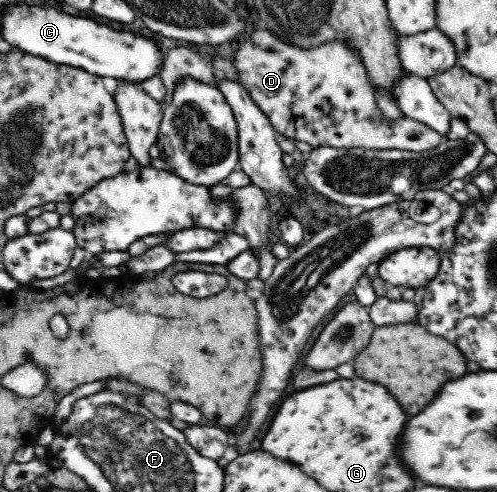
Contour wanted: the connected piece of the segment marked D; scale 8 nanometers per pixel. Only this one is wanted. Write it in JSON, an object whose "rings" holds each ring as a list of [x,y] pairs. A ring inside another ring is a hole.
{"rings":[[[259,27],[234,53],[234,66],[239,74],[238,82],[246,88],[251,100],[267,115],[274,130],[288,139],[299,140],[313,149],[332,147],[335,149],[405,150],[427,152],[445,142],[443,135],[425,124],[408,118],[388,120],[382,118],[375,101],[374,88],[358,54],[346,42],[331,40],[315,48],[293,46],[283,42],[269,29]]]}

